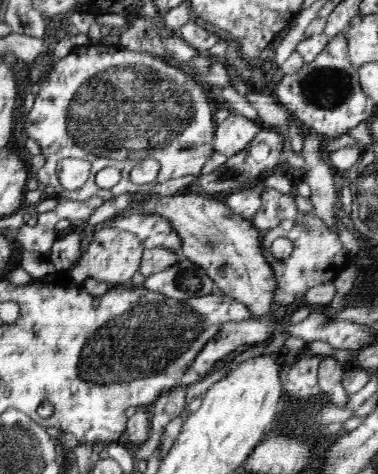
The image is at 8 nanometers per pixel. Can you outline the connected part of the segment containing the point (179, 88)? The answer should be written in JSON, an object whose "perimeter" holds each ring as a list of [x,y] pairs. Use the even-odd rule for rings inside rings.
{"perimeter":[[[92,43],[84,46],[75,47],[72,52],[67,56],[60,59],[58,62],[54,62],[52,70],[39,81],[40,90],[37,91],[34,99],[34,105],[28,114],[25,115],[24,127],[28,137],[31,137],[38,143],[41,149],[42,155],[46,159],[46,164],[42,169],[36,171],[36,179],[39,181],[41,187],[52,186],[55,190],[55,195],[59,197],[66,198],[71,201],[85,201],[80,199],[82,195],[76,195],[78,190],[69,191],[64,189],[62,184],[60,184],[59,178],[57,177],[57,163],[61,159],[66,159],[66,157],[82,157],[82,159],[88,160],[91,163],[91,177],[87,180],[86,186],[88,187],[88,199],[93,196],[99,196],[102,200],[112,200],[119,195],[124,194],[134,194],[137,192],[146,192],[150,189],[150,185],[136,185],[132,183],[129,179],[129,172],[136,165],[141,164],[146,159],[156,159],[160,162],[160,172],[158,173],[158,178],[154,184],[161,184],[171,179],[180,179],[181,177],[186,177],[187,175],[199,176],[201,174],[201,169],[204,167],[205,163],[212,157],[214,153],[214,146],[212,146],[212,139],[214,139],[214,131],[216,131],[215,114],[210,107],[208,102],[208,97],[206,93],[202,91],[202,86],[195,80],[192,73],[183,73],[180,69],[173,67],[168,64],[168,59],[160,56],[153,56],[148,52],[137,52],[124,47],[122,44],[116,45],[106,45],[103,43]],[[107,167],[115,167],[122,173],[122,179],[119,183],[116,183],[111,189],[101,189],[95,183],[95,176],[100,169]]]}

